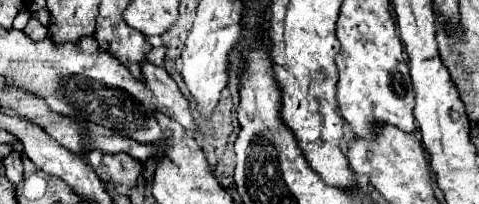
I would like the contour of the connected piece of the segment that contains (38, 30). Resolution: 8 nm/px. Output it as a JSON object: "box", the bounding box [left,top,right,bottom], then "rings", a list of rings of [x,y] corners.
{"box":[24,18,48,40],"rings":[[[30,18],[30,22],[28,22],[28,26],[24,28],[24,34],[28,36],[28,38],[32,38],[32,40],[44,40],[46,36],[48,36],[48,28],[46,26],[42,26],[36,18]]]}

